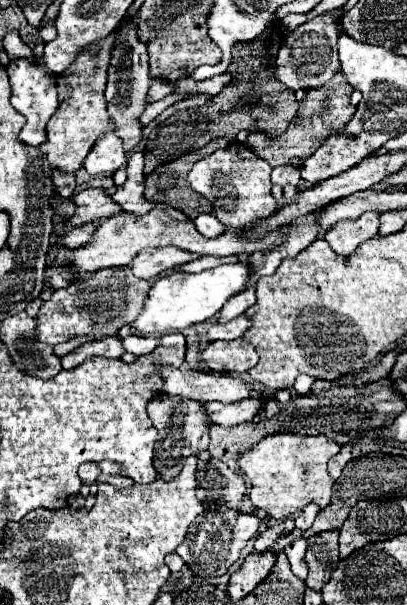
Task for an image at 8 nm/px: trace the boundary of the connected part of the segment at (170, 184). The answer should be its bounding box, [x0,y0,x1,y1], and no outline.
[144,139,228,219]

